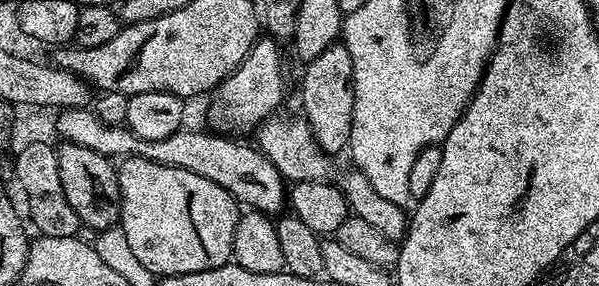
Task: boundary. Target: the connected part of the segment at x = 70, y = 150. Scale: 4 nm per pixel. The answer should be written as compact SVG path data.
M66 141L60 144L55 147L55 156L61 173L61 189L65 189L65 201L69 201L73 213L77 213L80 224L84 228L92 227L95 233L116 226L121 219L119 172L116 164L108 156L88 147Z

